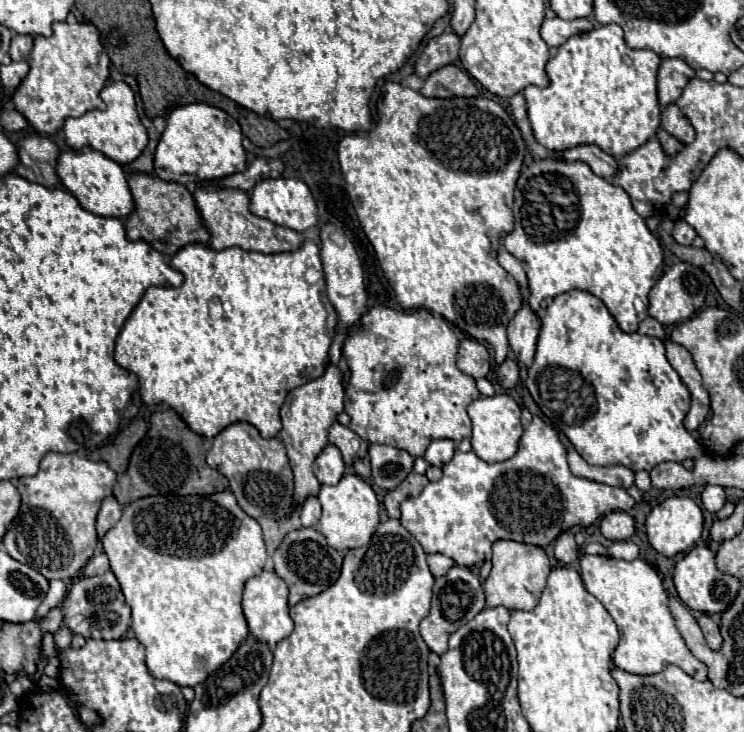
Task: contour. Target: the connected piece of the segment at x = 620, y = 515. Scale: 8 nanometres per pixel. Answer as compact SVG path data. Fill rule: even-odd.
M626 511L606 513L604 519L600 521L600 531L610 541L624 541L624 539L630 539L634 535L636 521Z

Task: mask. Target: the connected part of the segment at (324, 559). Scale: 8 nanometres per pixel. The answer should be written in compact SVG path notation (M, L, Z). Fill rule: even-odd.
M316 529L290 531L274 553L274 571L290 587L290 599L288 599L290 605L296 605L298 601L302 601L306 597L314 597L314 595L322 593L324 589L328 589L332 583L336 583L336 579L340 577L342 559L344 559L342 553L332 549L326 543L326 539L322 537L322 533L318 533Z

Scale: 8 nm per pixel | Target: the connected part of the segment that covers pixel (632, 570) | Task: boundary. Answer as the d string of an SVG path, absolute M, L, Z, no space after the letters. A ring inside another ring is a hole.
M582 555L580 575L586 589L604 605L618 625L620 643L612 655L618 669L634 675L654 675L668 665L676 665L690 677L706 681L706 665L702 665L686 647L668 607L668 593L664 591L658 571L650 563L644 559L620 561L602 555Z

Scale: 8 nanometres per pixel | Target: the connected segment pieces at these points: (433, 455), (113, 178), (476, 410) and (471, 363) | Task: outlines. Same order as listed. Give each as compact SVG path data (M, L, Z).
M438 439L438 441L430 443L430 447L426 449L424 459L434 467L442 467L452 459L452 455L454 455L454 441Z
M82 149L82 153L66 151L58 157L56 171L64 187L70 193L74 193L74 197L86 211L100 217L116 217L116 219L126 219L134 211L134 197L130 193L128 179L122 167L104 153L94 149Z
M500 393L492 397L480 397L468 405L468 415L472 421L472 437L470 437L472 451L480 459L496 463L506 461L516 453L518 441L522 437L522 423L520 423L520 407L510 395Z
M464 339L458 351L458 367L460 371L472 375L474 379L486 377L490 371L490 353L476 339Z

